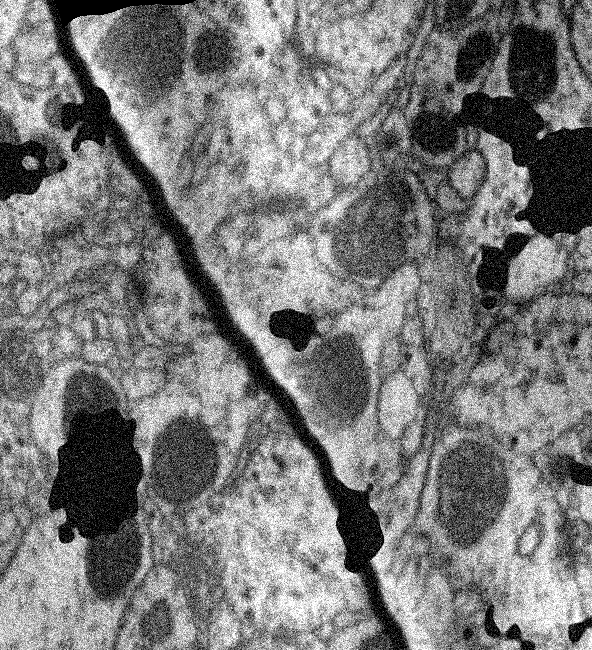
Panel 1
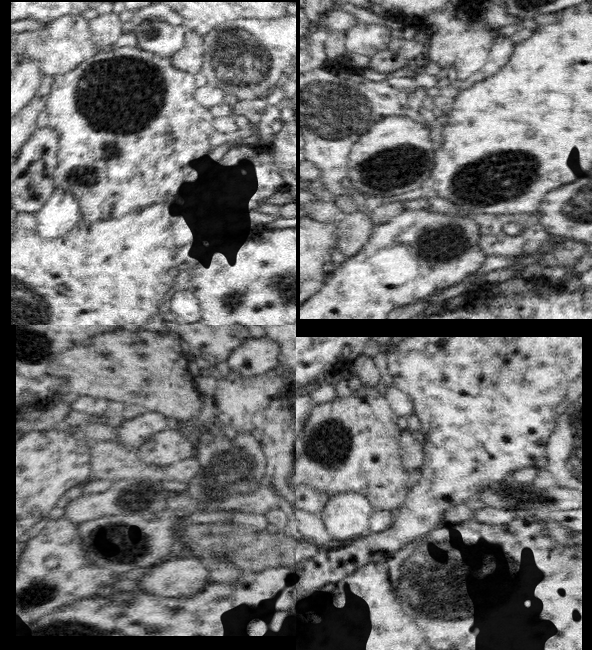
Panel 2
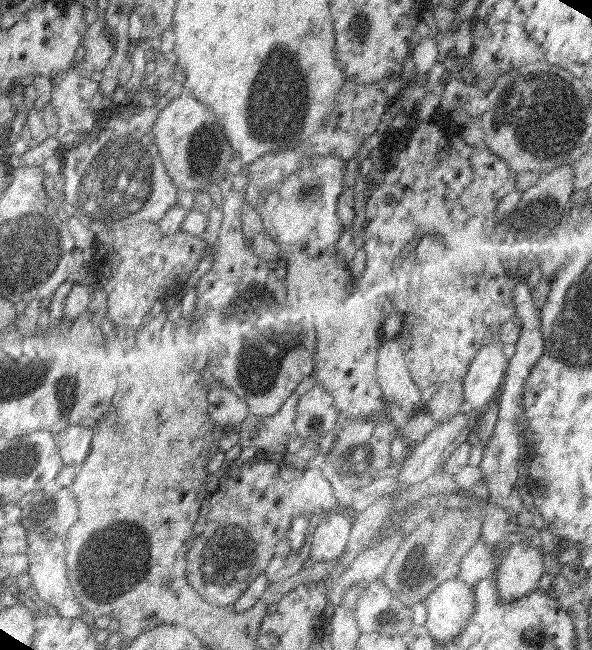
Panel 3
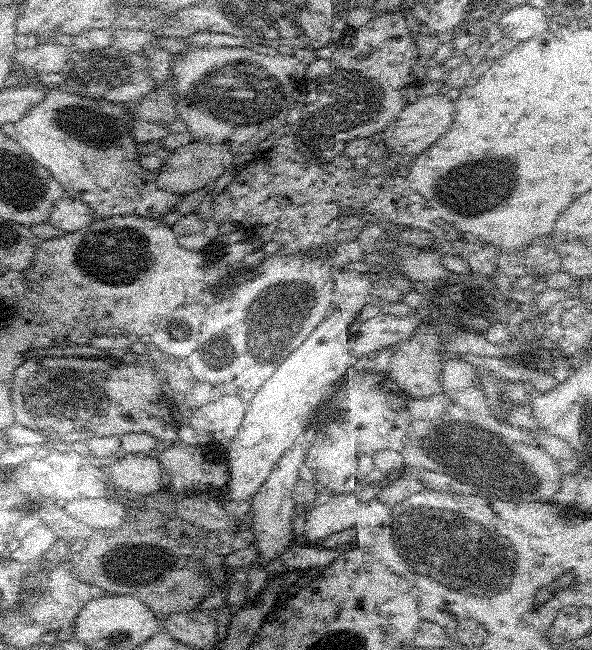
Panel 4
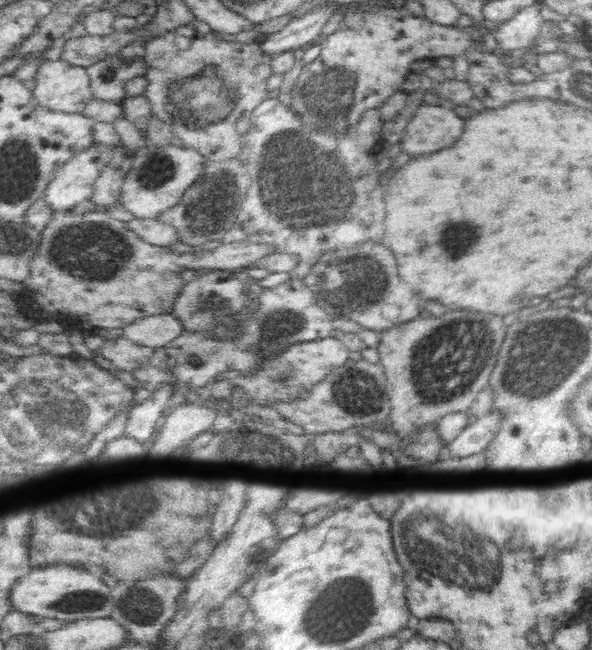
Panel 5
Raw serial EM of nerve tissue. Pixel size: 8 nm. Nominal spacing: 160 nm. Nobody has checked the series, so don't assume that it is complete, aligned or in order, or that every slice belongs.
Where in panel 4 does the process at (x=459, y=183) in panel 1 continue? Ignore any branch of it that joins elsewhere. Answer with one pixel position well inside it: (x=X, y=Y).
(x=115, y=625)

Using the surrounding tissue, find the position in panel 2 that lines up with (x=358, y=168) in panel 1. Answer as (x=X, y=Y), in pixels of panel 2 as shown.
(x=169, y=462)

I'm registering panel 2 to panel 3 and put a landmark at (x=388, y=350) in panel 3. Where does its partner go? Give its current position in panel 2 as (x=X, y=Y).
(x=307, y=413)

